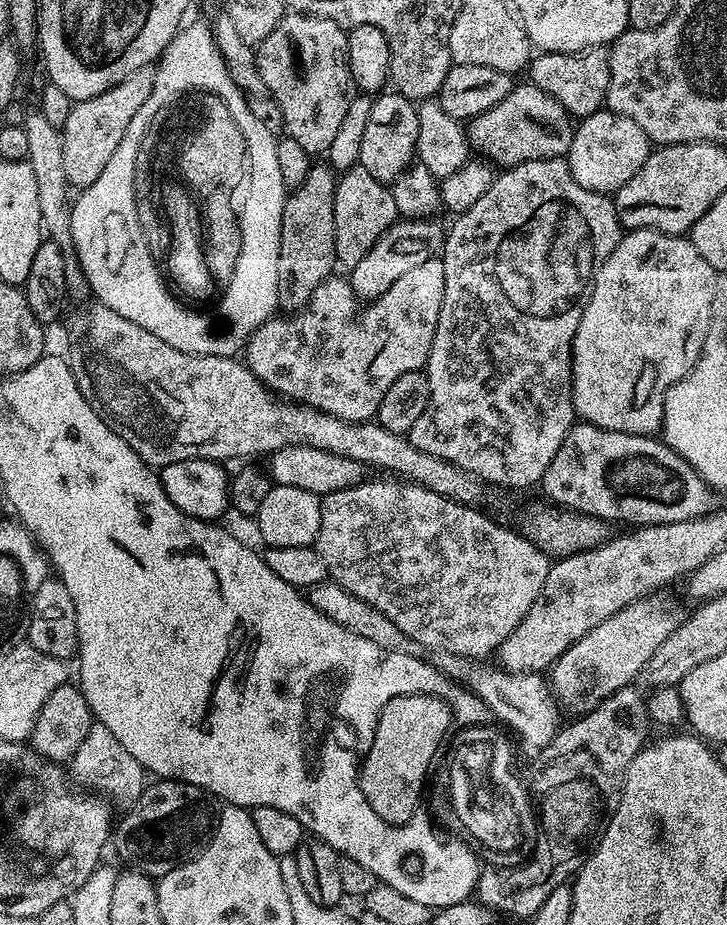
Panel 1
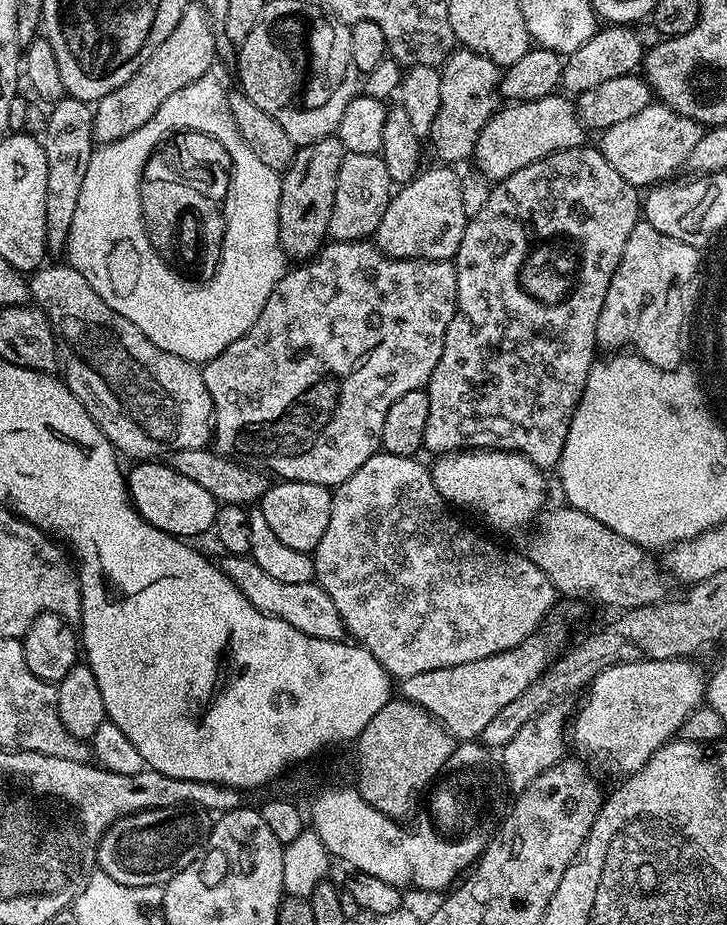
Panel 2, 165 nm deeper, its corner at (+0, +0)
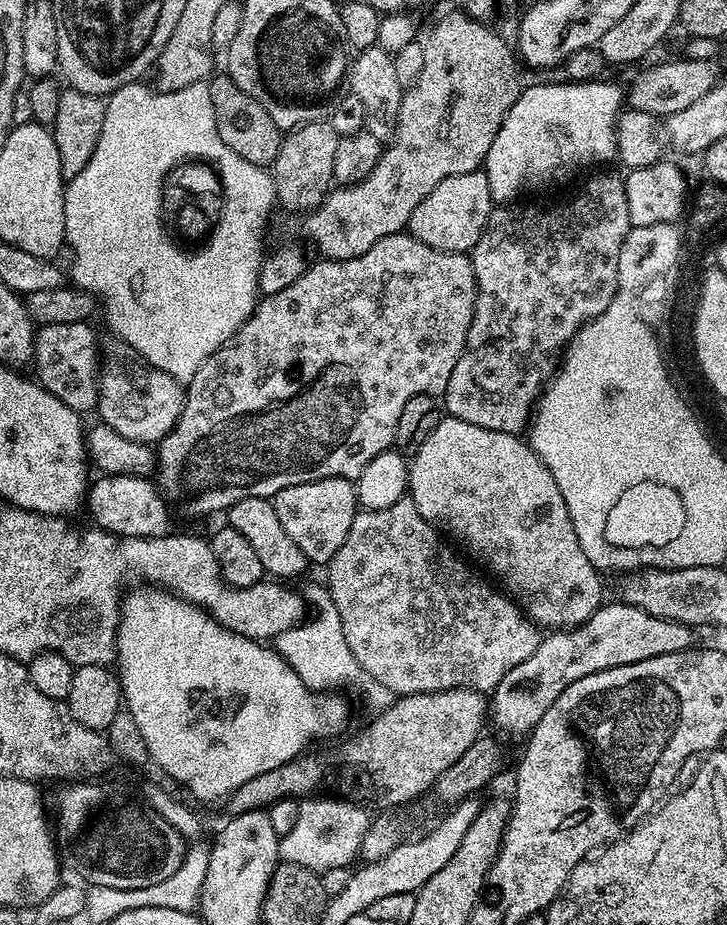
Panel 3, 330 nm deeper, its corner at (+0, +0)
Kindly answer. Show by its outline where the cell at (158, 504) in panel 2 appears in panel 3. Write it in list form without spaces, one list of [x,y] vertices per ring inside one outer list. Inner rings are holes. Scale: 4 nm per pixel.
[[[105,475],[96,479],[91,481],[86,493],[86,512],[88,508],[92,515],[91,523],[101,532],[110,532],[113,536],[169,535],[173,527],[172,520],[168,517],[169,505],[151,479],[142,476]]]

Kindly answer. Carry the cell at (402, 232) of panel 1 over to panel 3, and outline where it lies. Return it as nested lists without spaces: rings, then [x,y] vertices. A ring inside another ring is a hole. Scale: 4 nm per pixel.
[[[483,170],[451,176],[438,182],[438,186],[434,186],[434,190],[430,190],[430,194],[426,194],[418,206],[414,206],[414,214],[410,214],[406,231],[408,235],[418,238],[418,242],[434,246],[434,250],[468,254],[480,241],[480,235],[492,217],[493,207],[488,175]]]

